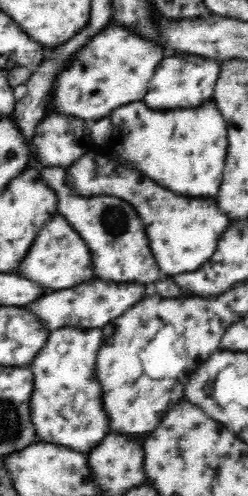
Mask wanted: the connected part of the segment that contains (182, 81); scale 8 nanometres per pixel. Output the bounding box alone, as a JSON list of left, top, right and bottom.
[144,55,220,107]

